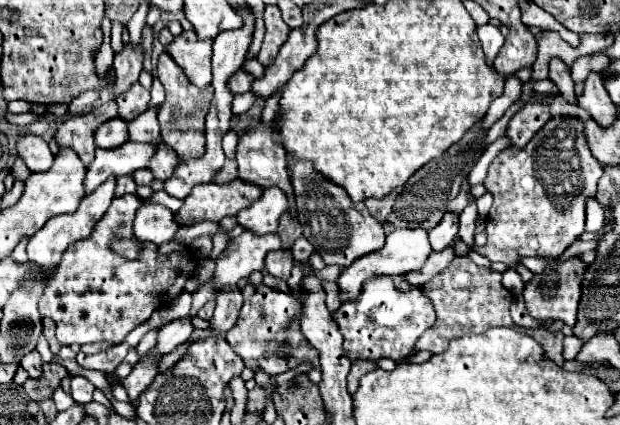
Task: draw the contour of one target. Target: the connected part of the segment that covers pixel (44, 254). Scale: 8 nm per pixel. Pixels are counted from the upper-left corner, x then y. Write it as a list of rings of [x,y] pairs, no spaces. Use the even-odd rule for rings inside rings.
[[[111,175],[111,179],[107,179],[107,183],[99,185],[93,193],[85,195],[79,201],[79,207],[75,213],[71,215],[61,215],[61,217],[51,217],[43,229],[39,229],[27,243],[27,255],[29,261],[37,263],[41,269],[41,275],[51,275],[53,267],[57,265],[57,257],[67,249],[67,245],[79,241],[79,239],[87,239],[87,235],[91,235],[91,227],[95,227],[95,219],[99,219],[99,215],[103,215],[103,211],[107,211],[107,207],[111,205],[111,199],[115,195],[115,175]]]

